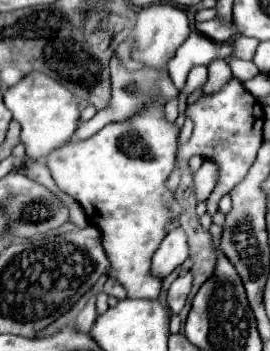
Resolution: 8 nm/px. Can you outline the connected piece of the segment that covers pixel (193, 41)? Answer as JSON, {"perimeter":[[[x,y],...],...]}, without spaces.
{"perimeter":[[[191,32],[189,38],[181,44],[175,56],[167,64],[167,72],[181,94],[185,94],[187,74],[193,66],[207,66],[215,58],[229,58],[233,54],[233,42],[217,44],[199,32]]]}

